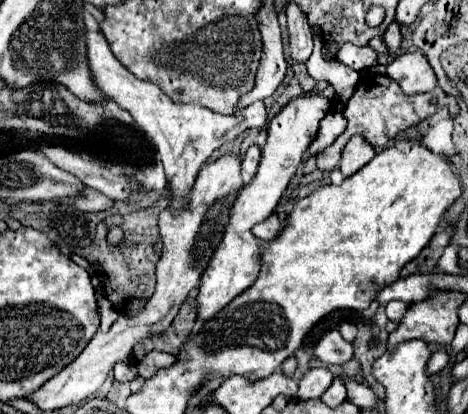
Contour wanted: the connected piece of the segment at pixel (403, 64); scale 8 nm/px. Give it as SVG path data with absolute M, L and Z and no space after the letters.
M419 50L397 56L383 68L383 72L395 80L405 94L423 94L431 92L437 86L435 74Z

